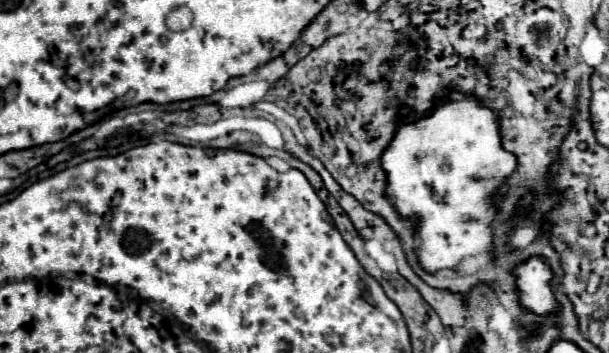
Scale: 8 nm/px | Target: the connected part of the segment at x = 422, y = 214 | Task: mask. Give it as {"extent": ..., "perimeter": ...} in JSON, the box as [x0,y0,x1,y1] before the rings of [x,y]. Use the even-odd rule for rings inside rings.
{"extent":[382,92,516,272],"perimeter":[[[450,92],[446,100],[440,102],[432,110],[430,116],[412,122],[398,124],[392,144],[382,154],[382,168],[386,170],[386,194],[394,200],[396,210],[404,218],[420,220],[420,240],[418,258],[420,264],[428,272],[436,272],[440,268],[456,266],[464,256],[476,256],[480,252],[492,252],[492,230],[490,222],[494,218],[492,208],[492,192],[514,172],[516,156],[502,150],[500,128],[496,116],[490,108],[480,106],[472,96]],[[418,154],[428,154],[424,160],[418,160]],[[442,160],[450,162],[450,172],[442,172]],[[434,194],[442,198],[442,202],[434,200]]]}

